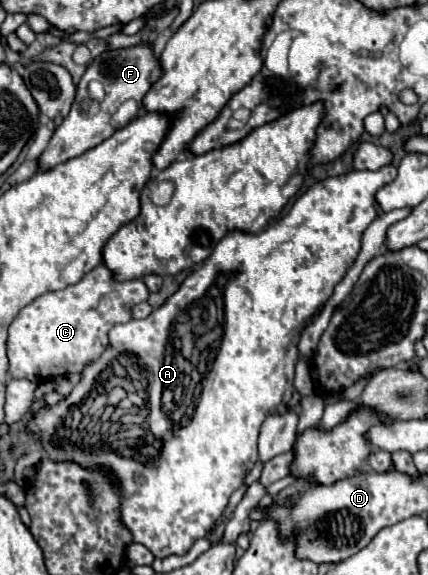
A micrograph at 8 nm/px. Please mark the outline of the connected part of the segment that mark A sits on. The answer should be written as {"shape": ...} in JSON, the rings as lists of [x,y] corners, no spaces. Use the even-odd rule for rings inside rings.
{"shape":[[[393,164],[383,166],[377,172],[349,172],[335,178],[325,178],[317,184],[313,184],[305,194],[301,194],[291,210],[279,218],[275,224],[271,224],[261,234],[245,234],[245,232],[231,232],[227,234],[213,250],[209,260],[203,262],[201,268],[197,268],[183,284],[181,288],[159,308],[153,310],[151,316],[143,320],[129,320],[125,324],[117,324],[109,332],[109,348],[101,354],[101,358],[83,370],[83,380],[77,384],[77,388],[67,396],[67,400],[59,402],[53,408],[41,408],[35,412],[35,416],[27,422],[29,430],[39,434],[39,442],[49,458],[61,462],[81,462],[81,466],[109,466],[113,474],[117,474],[117,486],[121,486],[123,504],[121,504],[121,518],[125,526],[131,530],[133,540],[147,546],[155,558],[165,558],[171,554],[187,554],[189,548],[199,540],[205,538],[215,522],[223,516],[231,494],[245,482],[247,472],[255,466],[259,460],[257,454],[257,436],[263,420],[273,414],[283,414],[287,410],[287,402],[293,394],[293,376],[295,376],[295,364],[299,358],[297,340],[301,336],[301,330],[305,324],[323,308],[323,304],[333,294],[335,284],[343,278],[347,268],[357,258],[357,252],[361,248],[361,234],[363,230],[377,218],[377,208],[373,202],[375,192],[393,182],[397,176],[397,168]],[[111,394],[119,394],[119,402],[111,402]]]}

